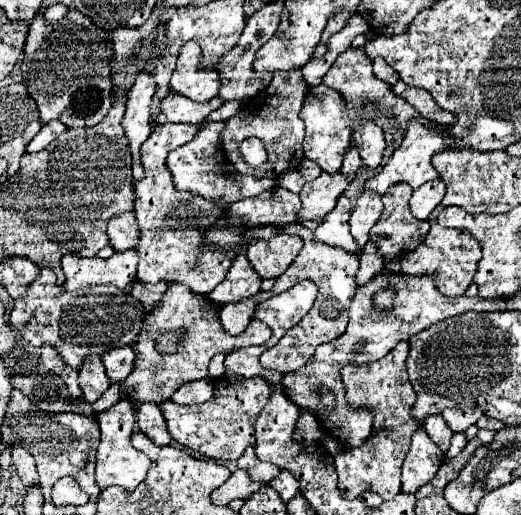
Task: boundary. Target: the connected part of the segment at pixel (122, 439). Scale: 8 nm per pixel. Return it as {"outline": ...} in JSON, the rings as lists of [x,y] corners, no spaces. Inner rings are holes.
{"outline":[[[119,401],[111,409],[99,413],[97,417],[101,432],[101,440],[97,449],[97,469],[95,477],[101,489],[107,489],[111,485],[121,485],[127,491],[133,491],[147,475],[151,467],[151,459],[137,451],[131,445],[131,435],[133,435],[133,425],[135,425],[135,409],[131,407],[129,401]]]}

